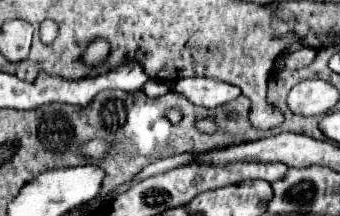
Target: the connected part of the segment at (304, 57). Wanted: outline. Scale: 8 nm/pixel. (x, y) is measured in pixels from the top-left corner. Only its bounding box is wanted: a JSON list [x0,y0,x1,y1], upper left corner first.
[286,46,318,70]

